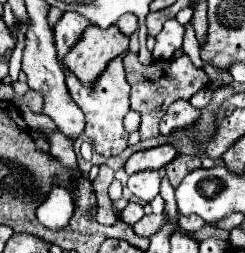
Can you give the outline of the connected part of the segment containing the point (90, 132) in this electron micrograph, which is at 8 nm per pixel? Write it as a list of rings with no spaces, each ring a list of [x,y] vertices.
[[[123,58],[111,60],[111,64],[105,68],[105,72],[99,76],[93,88],[83,88],[81,82],[71,74],[65,72],[67,78],[67,88],[75,104],[83,110],[87,126],[85,126],[85,136],[93,142],[93,150],[101,156],[117,156],[127,148],[127,138],[129,134],[123,128],[123,116],[129,112],[129,82],[125,78],[123,70]]]

